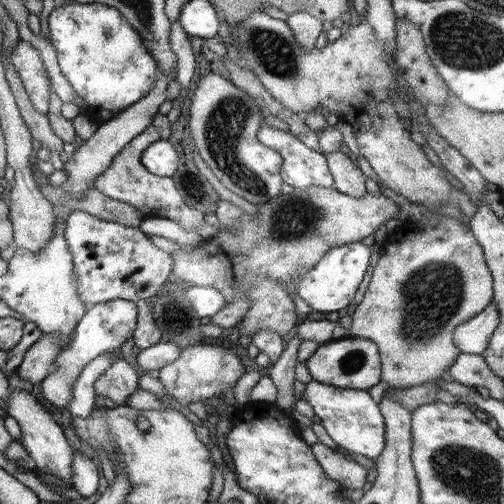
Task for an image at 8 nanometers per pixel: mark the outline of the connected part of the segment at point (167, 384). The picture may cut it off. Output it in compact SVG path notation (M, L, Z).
M197 344L193 346L187 346L187 348L180 348L178 350L177 358L157 370L154 373L157 376L159 382L166 390L168 397L175 399L179 404L187 406L189 402L202 401L213 395L222 395L227 388L232 389L235 385L235 381L243 375L245 367L241 364L239 357L233 352L233 350L227 348L217 348L217 345Z

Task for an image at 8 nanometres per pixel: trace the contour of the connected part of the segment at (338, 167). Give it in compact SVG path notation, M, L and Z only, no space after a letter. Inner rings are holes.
M341 152L323 154L333 179L333 189L341 194L361 199L365 193L364 175L350 158Z

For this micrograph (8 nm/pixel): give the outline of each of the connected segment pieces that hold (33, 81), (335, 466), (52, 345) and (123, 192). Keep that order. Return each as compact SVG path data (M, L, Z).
M18 38L9 61L17 72L33 108L45 115L49 106L48 82L38 51Z
M319 441L310 444L309 449L325 475L337 482L341 488L359 490L365 484L366 470L353 459L347 460L337 450Z
M43 333L25 352L23 362L17 367L15 378L28 380L31 386L43 381L49 374L48 368L51 368L50 364L56 359L60 348L59 336Z
M149 124L141 134L137 134L135 138L129 140L130 142L113 158L111 165L105 171L95 177L94 189L107 198L130 204L141 213L142 218L165 218L179 223L185 230L200 232L203 213L183 203L171 177L155 176L147 172L141 165L143 150L157 139L159 139L157 128L153 128L153 124Z

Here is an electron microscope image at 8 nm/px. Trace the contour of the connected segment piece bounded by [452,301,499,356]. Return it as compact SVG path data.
M491 301L481 312L461 322L453 330L453 347L463 354L481 355L487 348L489 337L493 334L499 320L495 301Z

